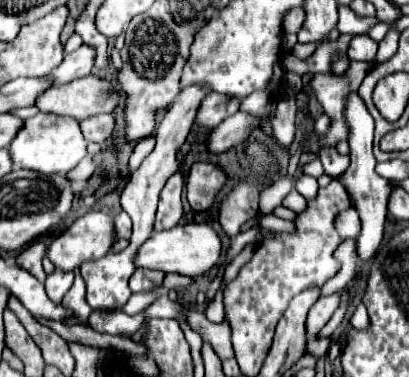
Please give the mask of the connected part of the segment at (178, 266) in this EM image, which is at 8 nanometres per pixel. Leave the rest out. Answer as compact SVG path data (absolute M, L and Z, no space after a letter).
M187 223L187 225L177 225L169 231L153 233L141 247L135 257L135 267L137 269L157 269L165 273L179 273L187 277L201 275L209 271L213 265L217 265L221 259L221 241L217 233L209 225L197 225L197 223Z

